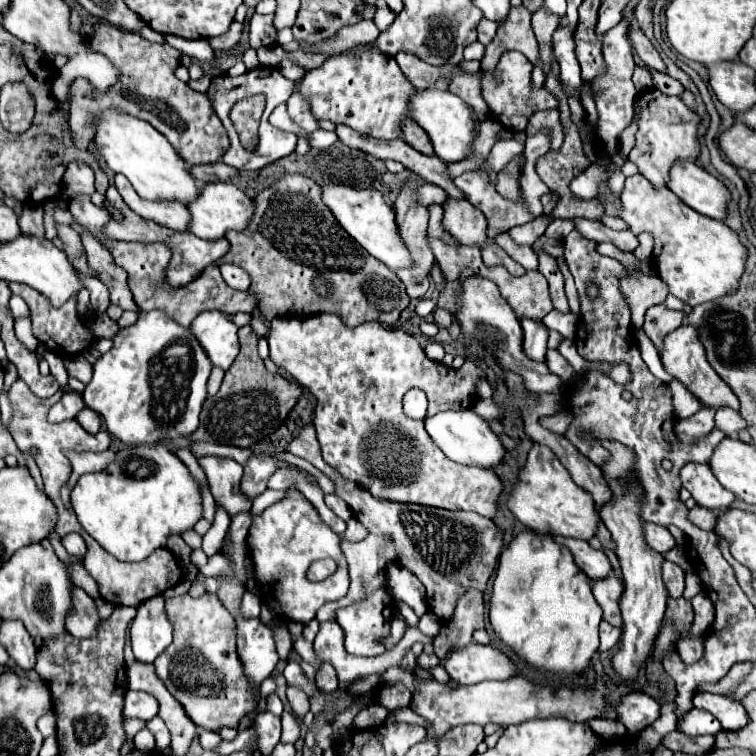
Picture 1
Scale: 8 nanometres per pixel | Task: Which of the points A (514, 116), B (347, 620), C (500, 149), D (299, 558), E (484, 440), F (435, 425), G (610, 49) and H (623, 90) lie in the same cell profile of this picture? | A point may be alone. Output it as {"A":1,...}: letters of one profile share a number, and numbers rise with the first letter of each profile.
{"A":1,"B":2,"C":3,"D":4,"E":5,"F":5,"G":6,"H":6}

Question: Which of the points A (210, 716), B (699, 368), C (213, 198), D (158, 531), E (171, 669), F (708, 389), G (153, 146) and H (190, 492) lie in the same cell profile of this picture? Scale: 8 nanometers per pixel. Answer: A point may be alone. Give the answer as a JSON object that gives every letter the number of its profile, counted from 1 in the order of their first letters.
{"A":1,"B":2,"C":3,"D":4,"E":1,"F":2,"G":5,"H":4}

